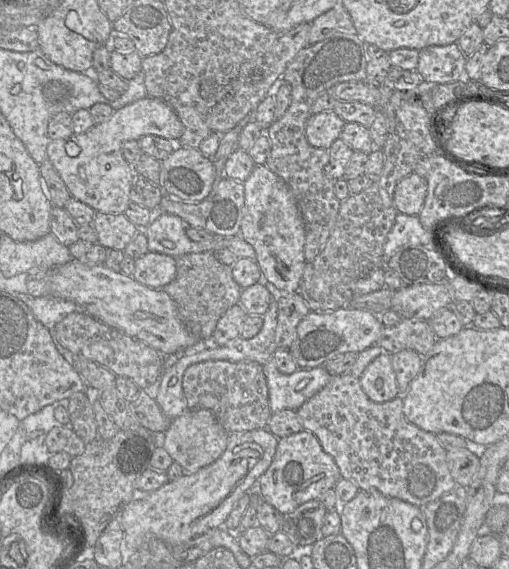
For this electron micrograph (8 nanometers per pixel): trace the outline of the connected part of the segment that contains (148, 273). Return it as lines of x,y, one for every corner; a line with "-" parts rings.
148,251
135,261
132,277
147,287
163,288
176,277
177,266
173,256

